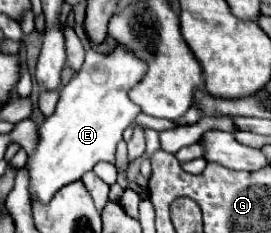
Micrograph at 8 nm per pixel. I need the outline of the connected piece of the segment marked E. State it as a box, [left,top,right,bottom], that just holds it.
[27,43,147,203]

